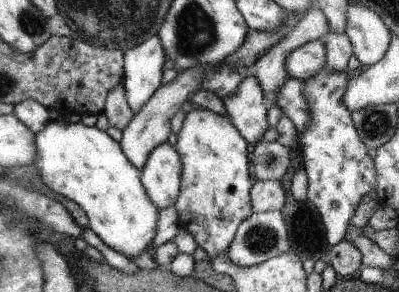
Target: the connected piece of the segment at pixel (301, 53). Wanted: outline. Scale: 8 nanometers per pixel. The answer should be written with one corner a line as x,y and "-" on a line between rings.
308,41
303,47
291,52
286,67
293,79
303,82
317,75
327,62
327,48
323,41

